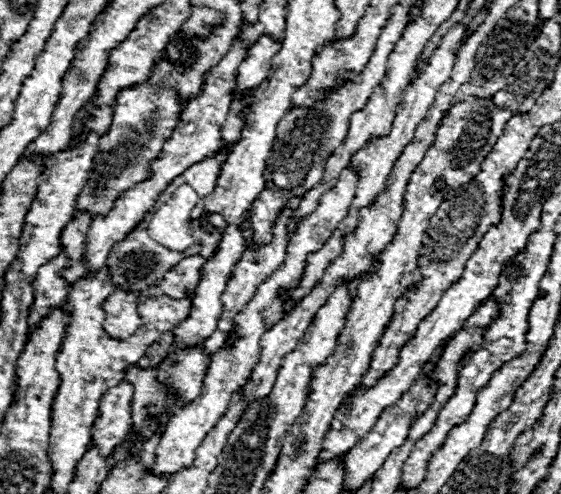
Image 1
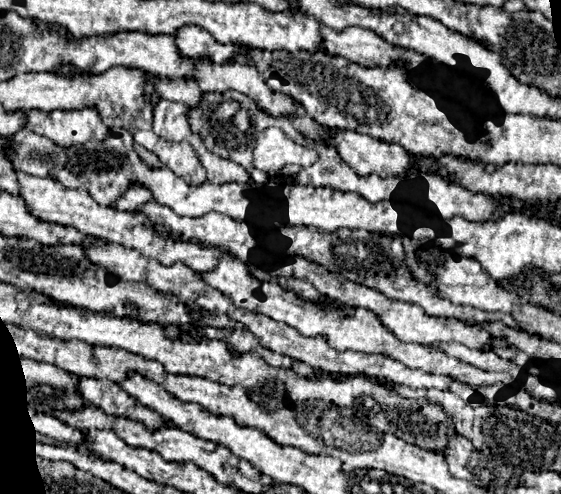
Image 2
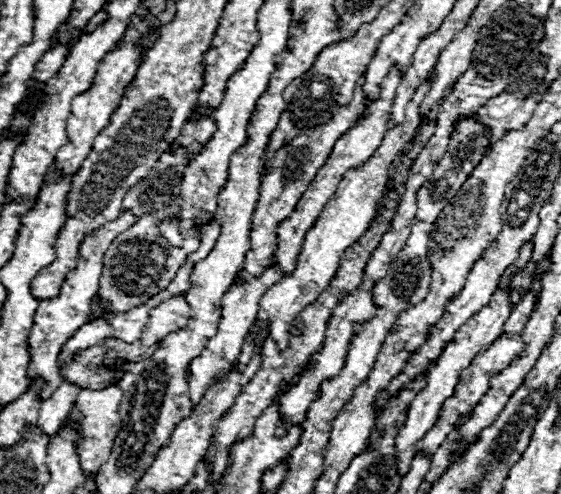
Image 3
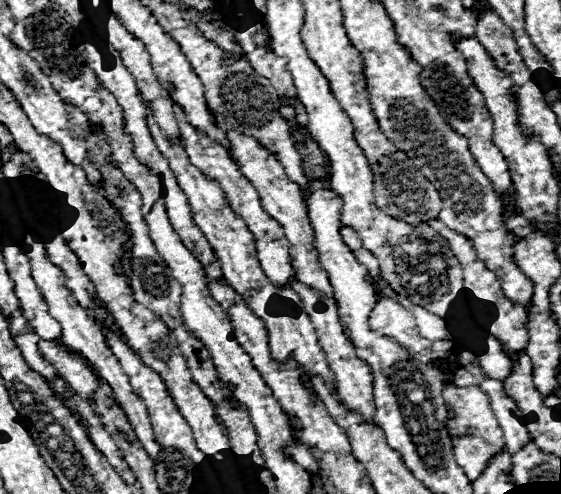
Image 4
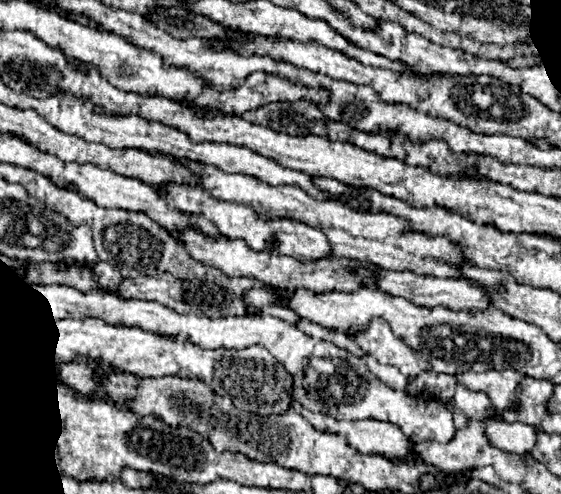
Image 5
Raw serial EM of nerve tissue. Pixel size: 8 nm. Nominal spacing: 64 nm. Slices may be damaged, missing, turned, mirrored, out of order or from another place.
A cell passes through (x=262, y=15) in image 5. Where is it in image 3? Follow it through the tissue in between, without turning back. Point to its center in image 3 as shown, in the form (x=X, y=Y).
(x=486, y=327)

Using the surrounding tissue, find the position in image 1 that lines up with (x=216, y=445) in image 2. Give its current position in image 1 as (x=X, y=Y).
(x=449, y=343)

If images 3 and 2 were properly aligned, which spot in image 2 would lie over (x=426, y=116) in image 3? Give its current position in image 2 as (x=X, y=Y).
(x=433, y=376)

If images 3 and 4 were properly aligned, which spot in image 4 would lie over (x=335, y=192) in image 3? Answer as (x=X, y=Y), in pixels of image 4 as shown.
(x=225, y=192)

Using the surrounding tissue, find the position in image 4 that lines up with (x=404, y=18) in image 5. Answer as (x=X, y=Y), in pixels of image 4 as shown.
(x=83, y=417)

